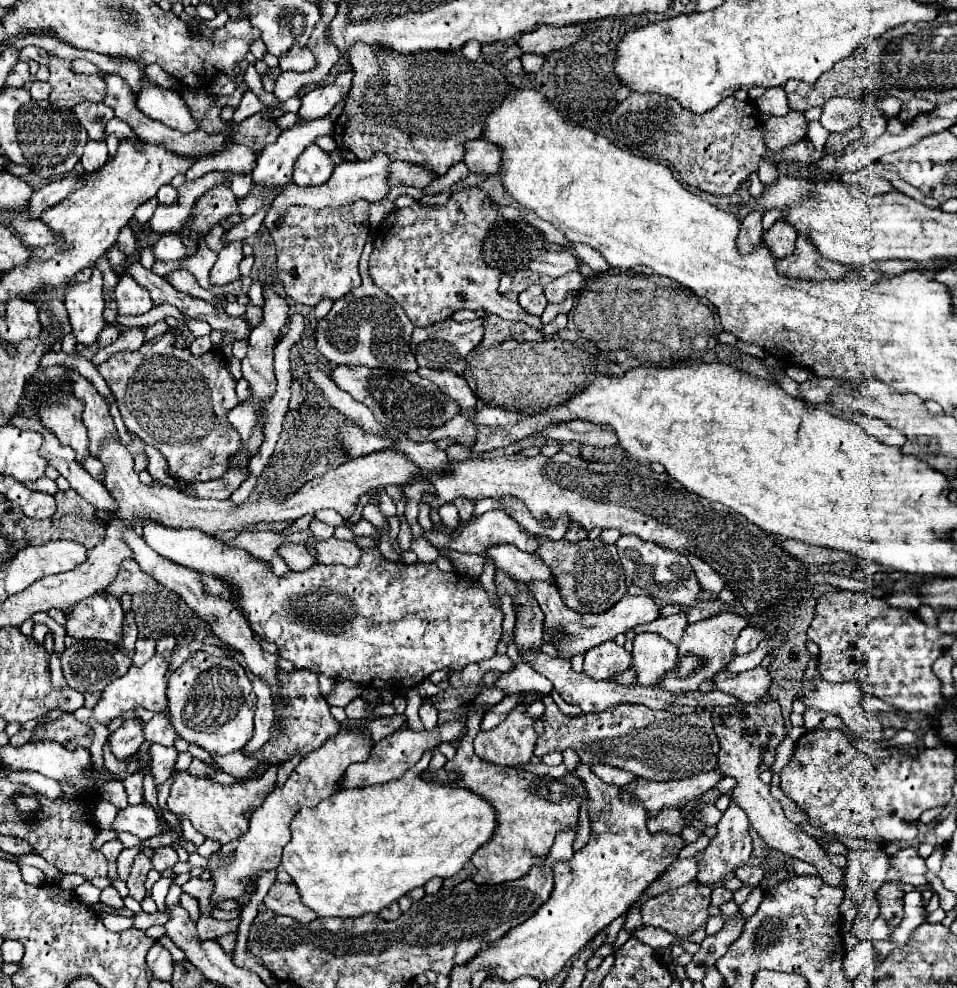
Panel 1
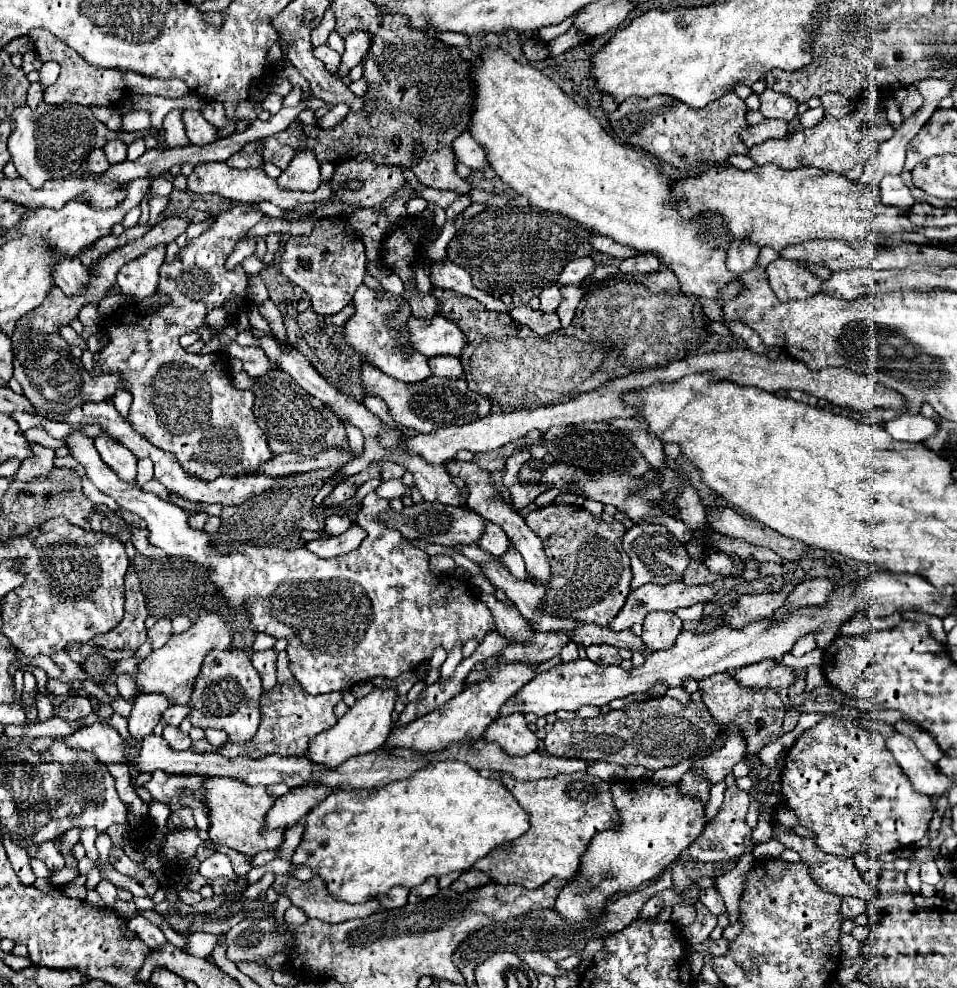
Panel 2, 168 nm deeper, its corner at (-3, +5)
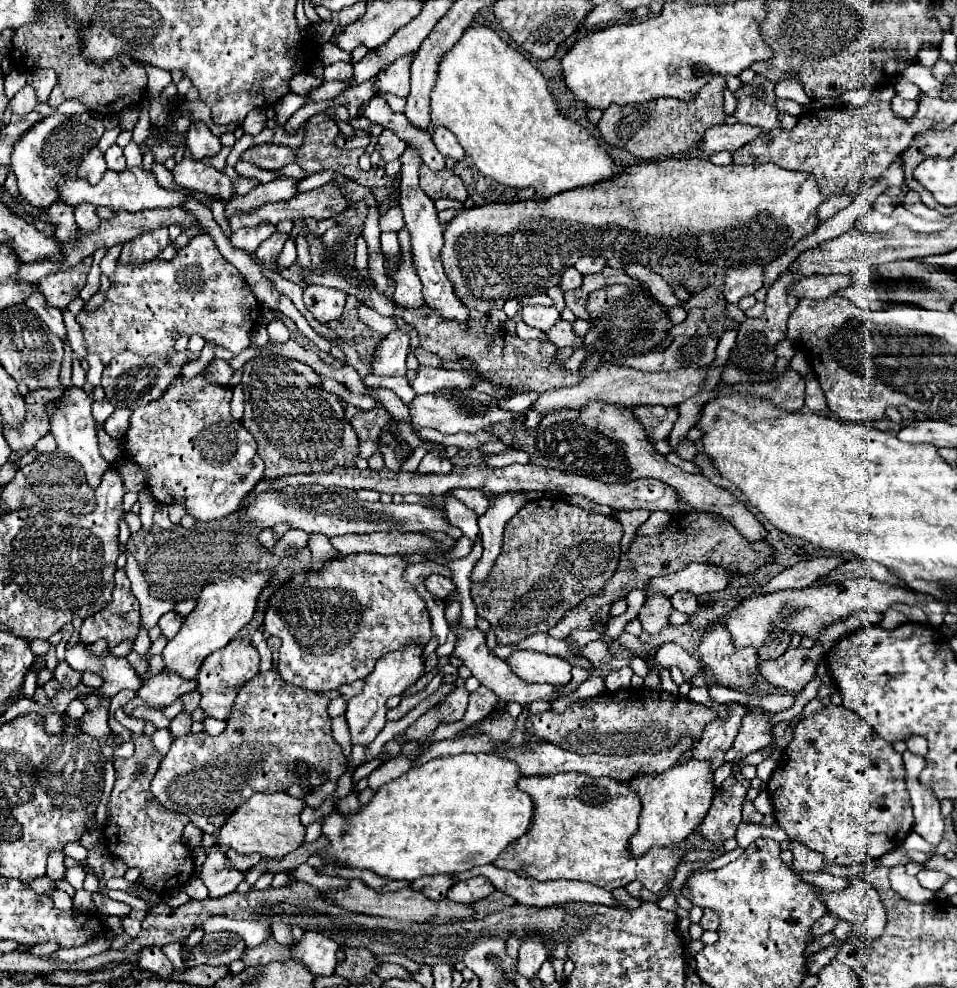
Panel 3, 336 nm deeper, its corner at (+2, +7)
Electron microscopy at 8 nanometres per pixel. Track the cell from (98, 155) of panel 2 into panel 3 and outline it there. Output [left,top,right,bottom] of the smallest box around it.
[76,147,106,183]

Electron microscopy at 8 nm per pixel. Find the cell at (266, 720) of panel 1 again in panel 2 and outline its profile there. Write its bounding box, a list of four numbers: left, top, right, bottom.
[251,649,275,693]

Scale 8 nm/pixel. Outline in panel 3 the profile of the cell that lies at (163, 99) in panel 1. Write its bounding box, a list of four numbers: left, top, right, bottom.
[186,123,222,161]

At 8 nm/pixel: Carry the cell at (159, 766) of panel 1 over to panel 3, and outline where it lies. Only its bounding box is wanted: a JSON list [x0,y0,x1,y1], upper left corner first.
[170,711,192,737]

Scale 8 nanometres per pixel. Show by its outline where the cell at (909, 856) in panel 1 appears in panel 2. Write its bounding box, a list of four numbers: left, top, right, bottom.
[921,861,941,885]

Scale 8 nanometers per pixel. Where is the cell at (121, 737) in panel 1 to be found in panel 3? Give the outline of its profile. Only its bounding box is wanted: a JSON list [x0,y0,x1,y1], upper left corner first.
[138,671,196,707]

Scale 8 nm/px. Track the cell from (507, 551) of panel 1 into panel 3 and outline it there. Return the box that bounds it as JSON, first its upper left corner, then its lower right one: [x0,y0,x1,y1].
[444,495,480,541]

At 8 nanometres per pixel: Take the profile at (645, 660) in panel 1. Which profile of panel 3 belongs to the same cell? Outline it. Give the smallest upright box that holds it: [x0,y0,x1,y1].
[638,593,672,635]

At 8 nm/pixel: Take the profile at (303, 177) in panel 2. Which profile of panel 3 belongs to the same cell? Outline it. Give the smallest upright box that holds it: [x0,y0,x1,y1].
[226,177,296,219]

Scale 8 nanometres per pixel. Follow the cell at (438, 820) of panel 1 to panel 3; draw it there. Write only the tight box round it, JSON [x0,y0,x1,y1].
[320,753,534,881]

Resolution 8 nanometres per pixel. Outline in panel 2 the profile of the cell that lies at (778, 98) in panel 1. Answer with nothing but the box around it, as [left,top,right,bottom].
[759,89,797,121]

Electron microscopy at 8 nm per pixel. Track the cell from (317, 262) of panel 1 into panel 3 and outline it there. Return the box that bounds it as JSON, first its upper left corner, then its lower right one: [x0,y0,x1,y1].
[304,285,346,325]

